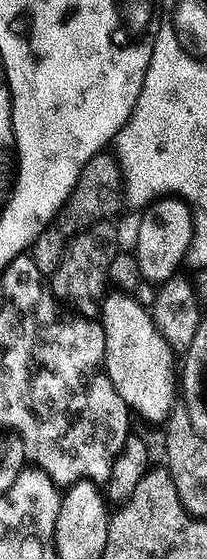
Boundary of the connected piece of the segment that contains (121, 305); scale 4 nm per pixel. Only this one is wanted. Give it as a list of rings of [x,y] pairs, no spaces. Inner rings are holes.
[[[108,293],[100,304],[98,321],[104,330],[104,369],[118,397],[122,397],[133,416],[141,415],[145,424],[163,424],[178,403],[178,359],[172,347],[157,333],[149,308],[145,304],[143,307],[131,294]]]

